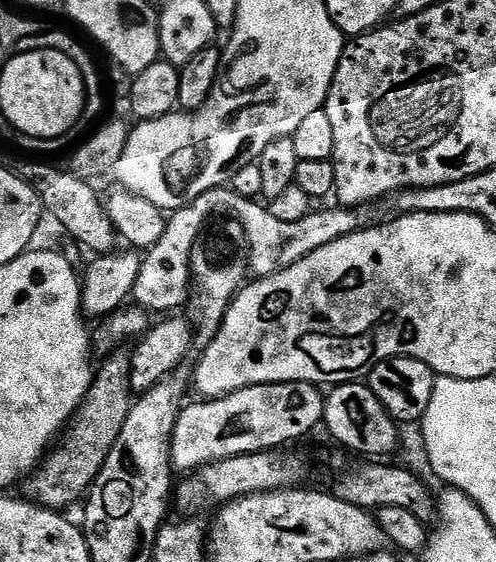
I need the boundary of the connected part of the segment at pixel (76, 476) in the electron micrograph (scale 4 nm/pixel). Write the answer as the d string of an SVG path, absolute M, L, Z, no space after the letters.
M114 352L107 356L107 361L100 365L97 370L94 384L90 386L85 399L78 407L74 425L74 457L62 457L58 461L58 466L54 469L54 481L42 481L38 485L37 504L45 505L47 509L55 511L65 510L65 505L70 505L78 496L85 494L98 478L98 472L102 470L102 464L106 462L106 456L112 451L120 431L124 427L124 419L128 419L130 407L132 404L132 367L124 367L120 357Z

